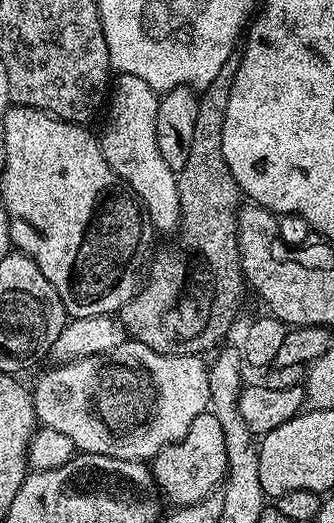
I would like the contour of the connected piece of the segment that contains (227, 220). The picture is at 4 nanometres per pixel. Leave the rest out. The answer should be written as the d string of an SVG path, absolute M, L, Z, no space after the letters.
M239 55L226 58L226 66L218 70L214 82L202 89L190 154L186 154L186 166L182 166L177 179L179 231L192 228L192 232L212 232L213 237L220 236L220 240L204 240L204 244L200 244L204 256L212 260L212 276L204 276L204 272L200 272L200 276L172 276L172 268L153 263L140 293L118 313L123 331L125 328L130 335L137 336L139 343L167 356L200 356L207 348L215 349L232 328L232 319L240 304L240 287L246 284L240 264L232 264L232 240L224 236L224 232L232 232L236 225L236 213L242 203L240 187L234 174L230 174L230 166L226 166L226 158L222 158L222 122L226 122L226 102L239 65Z

